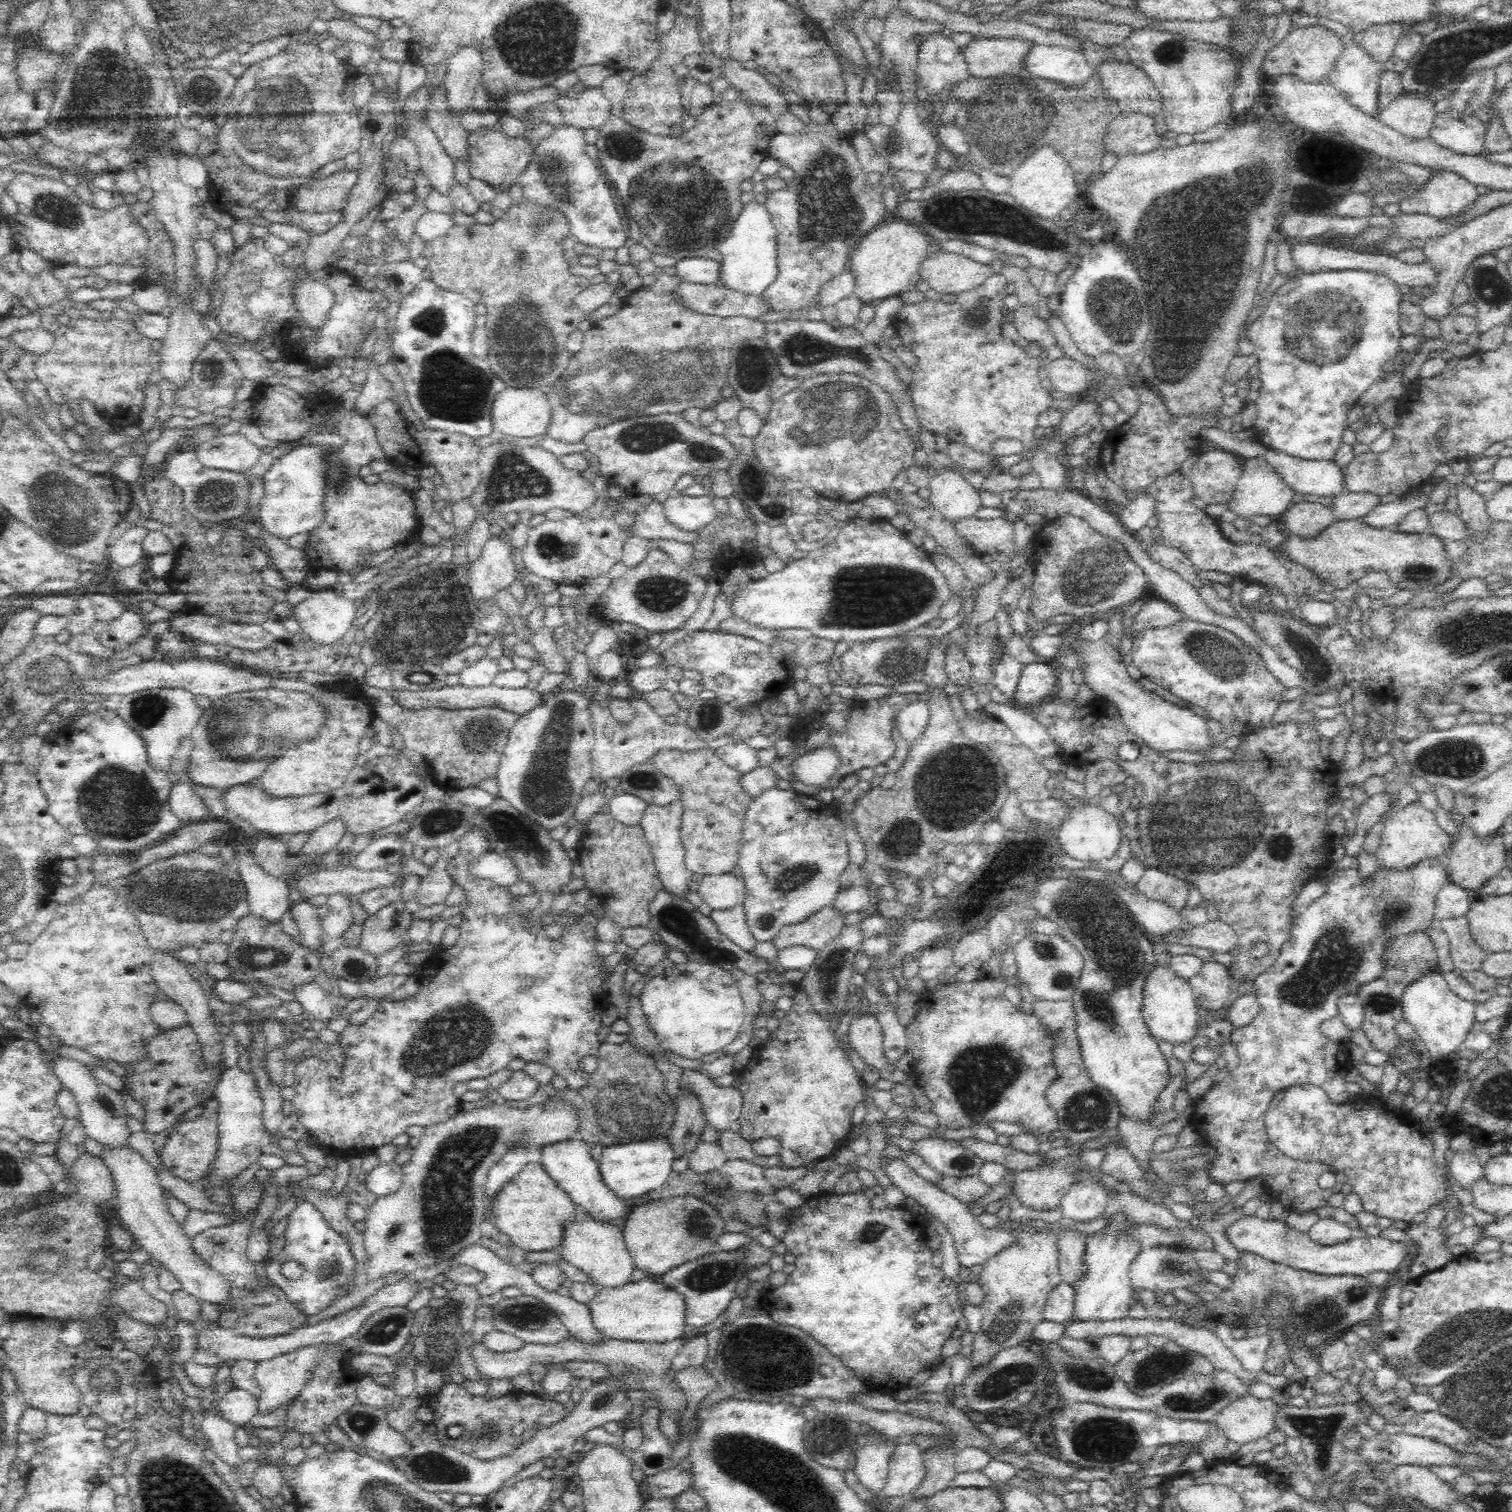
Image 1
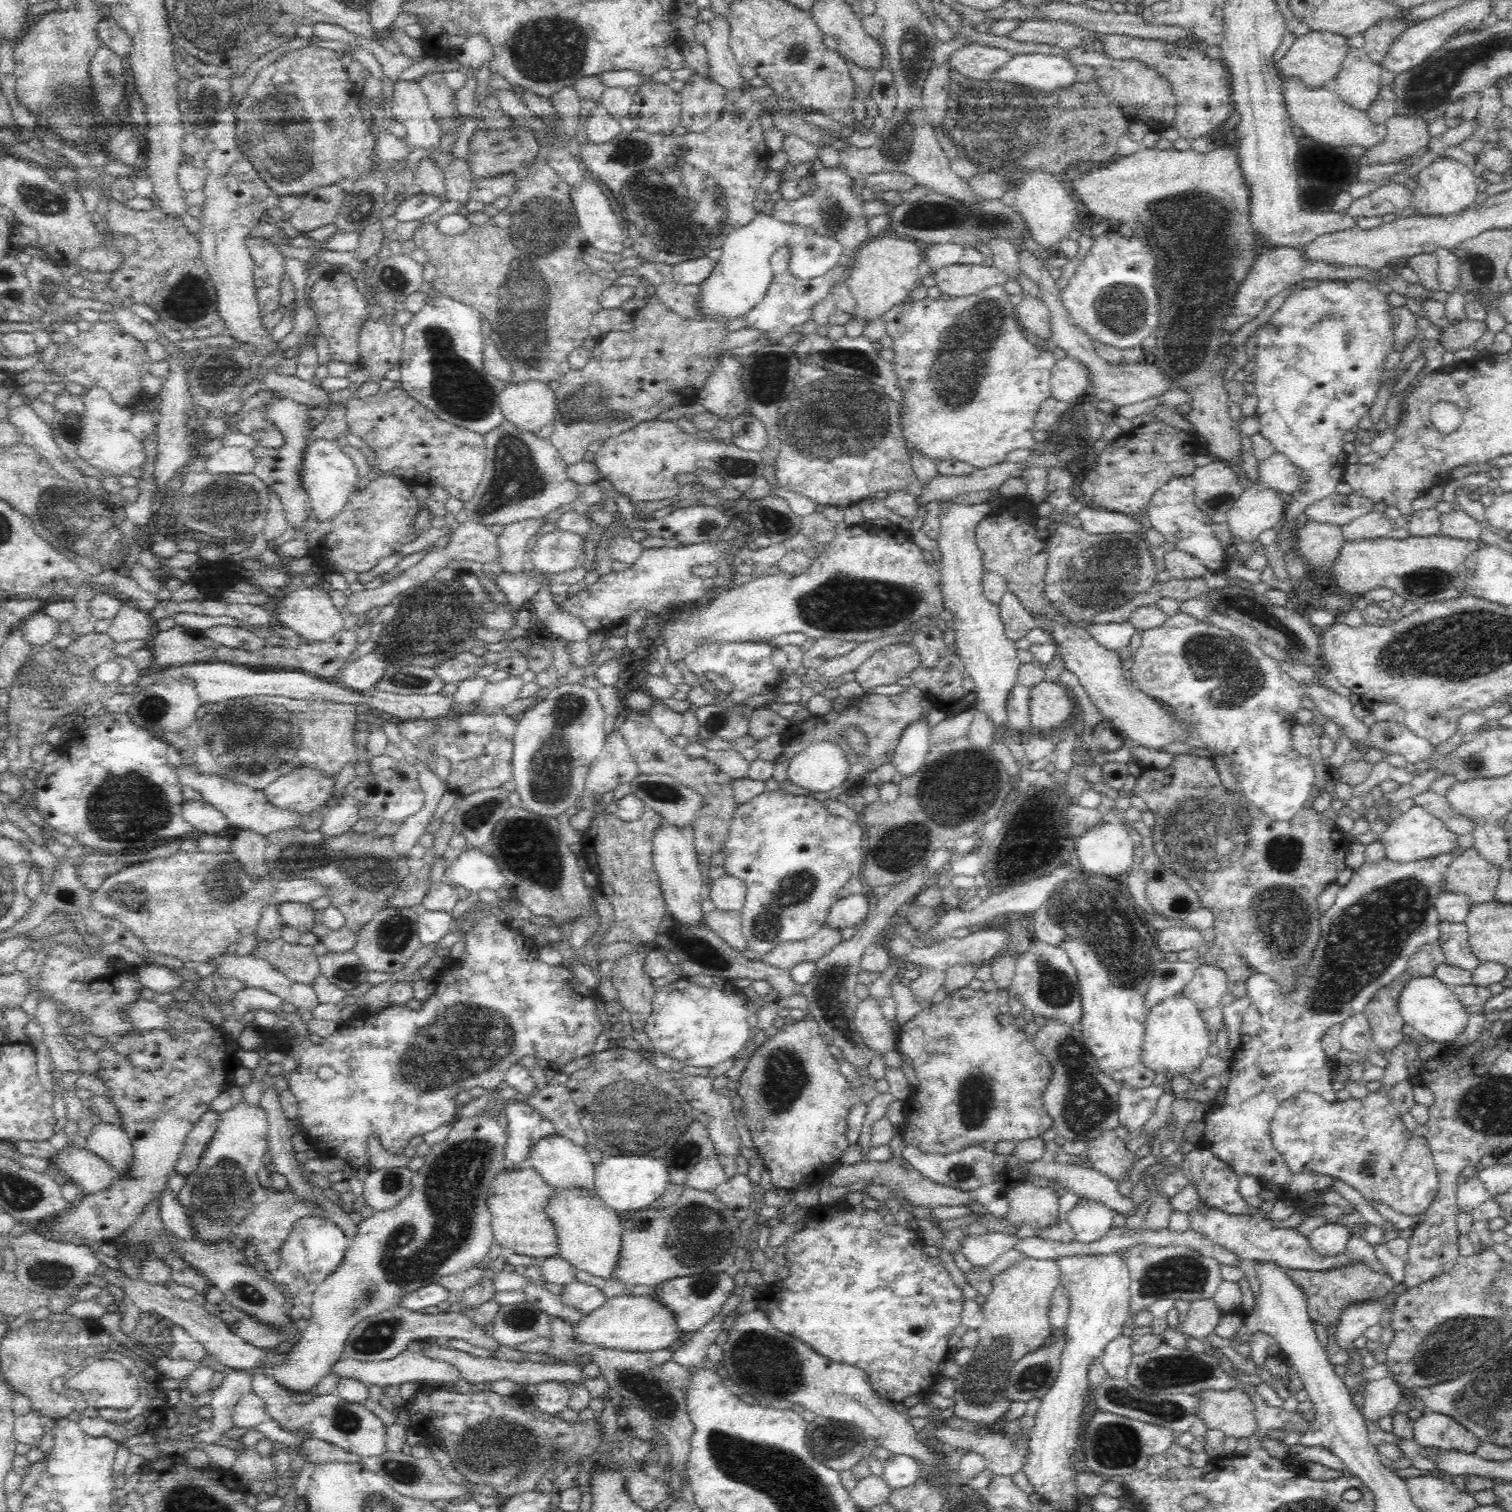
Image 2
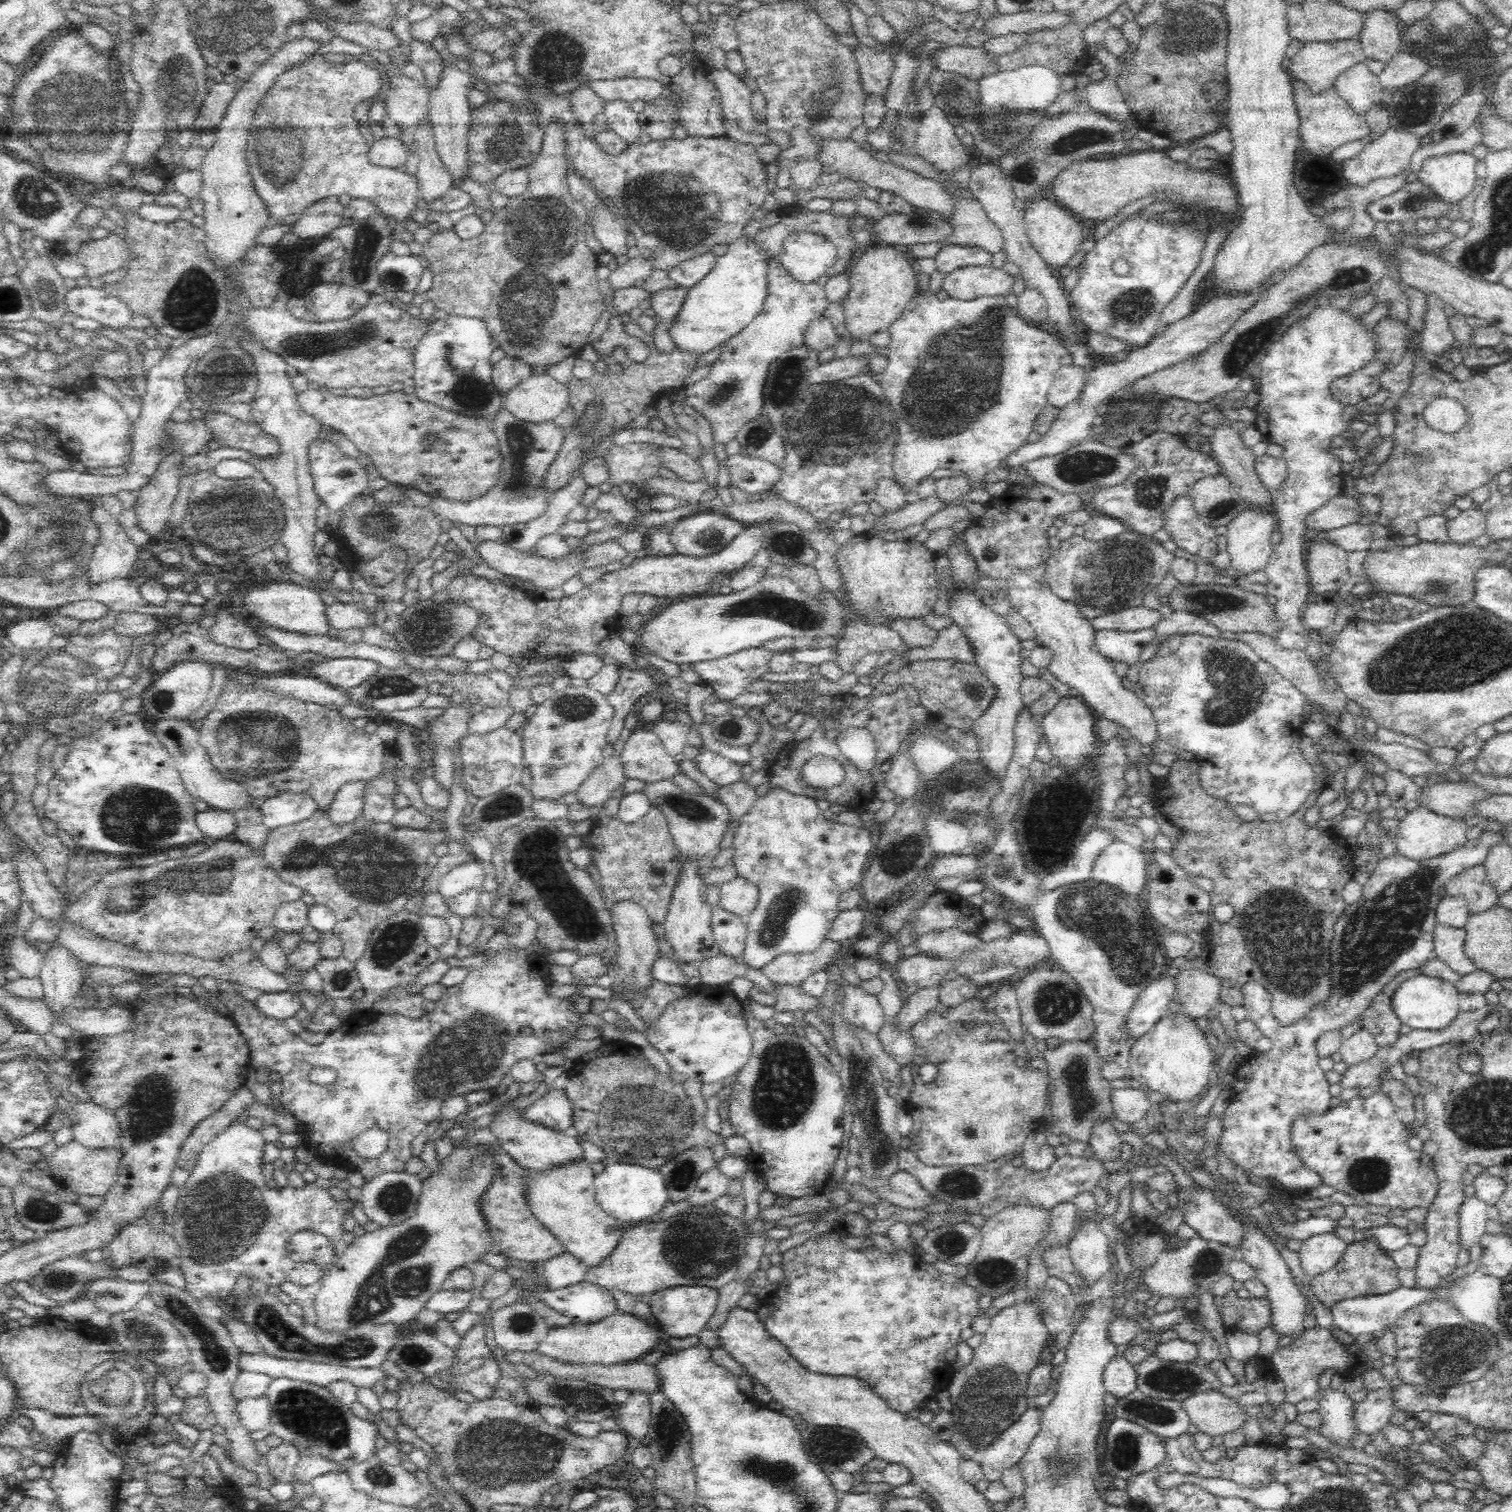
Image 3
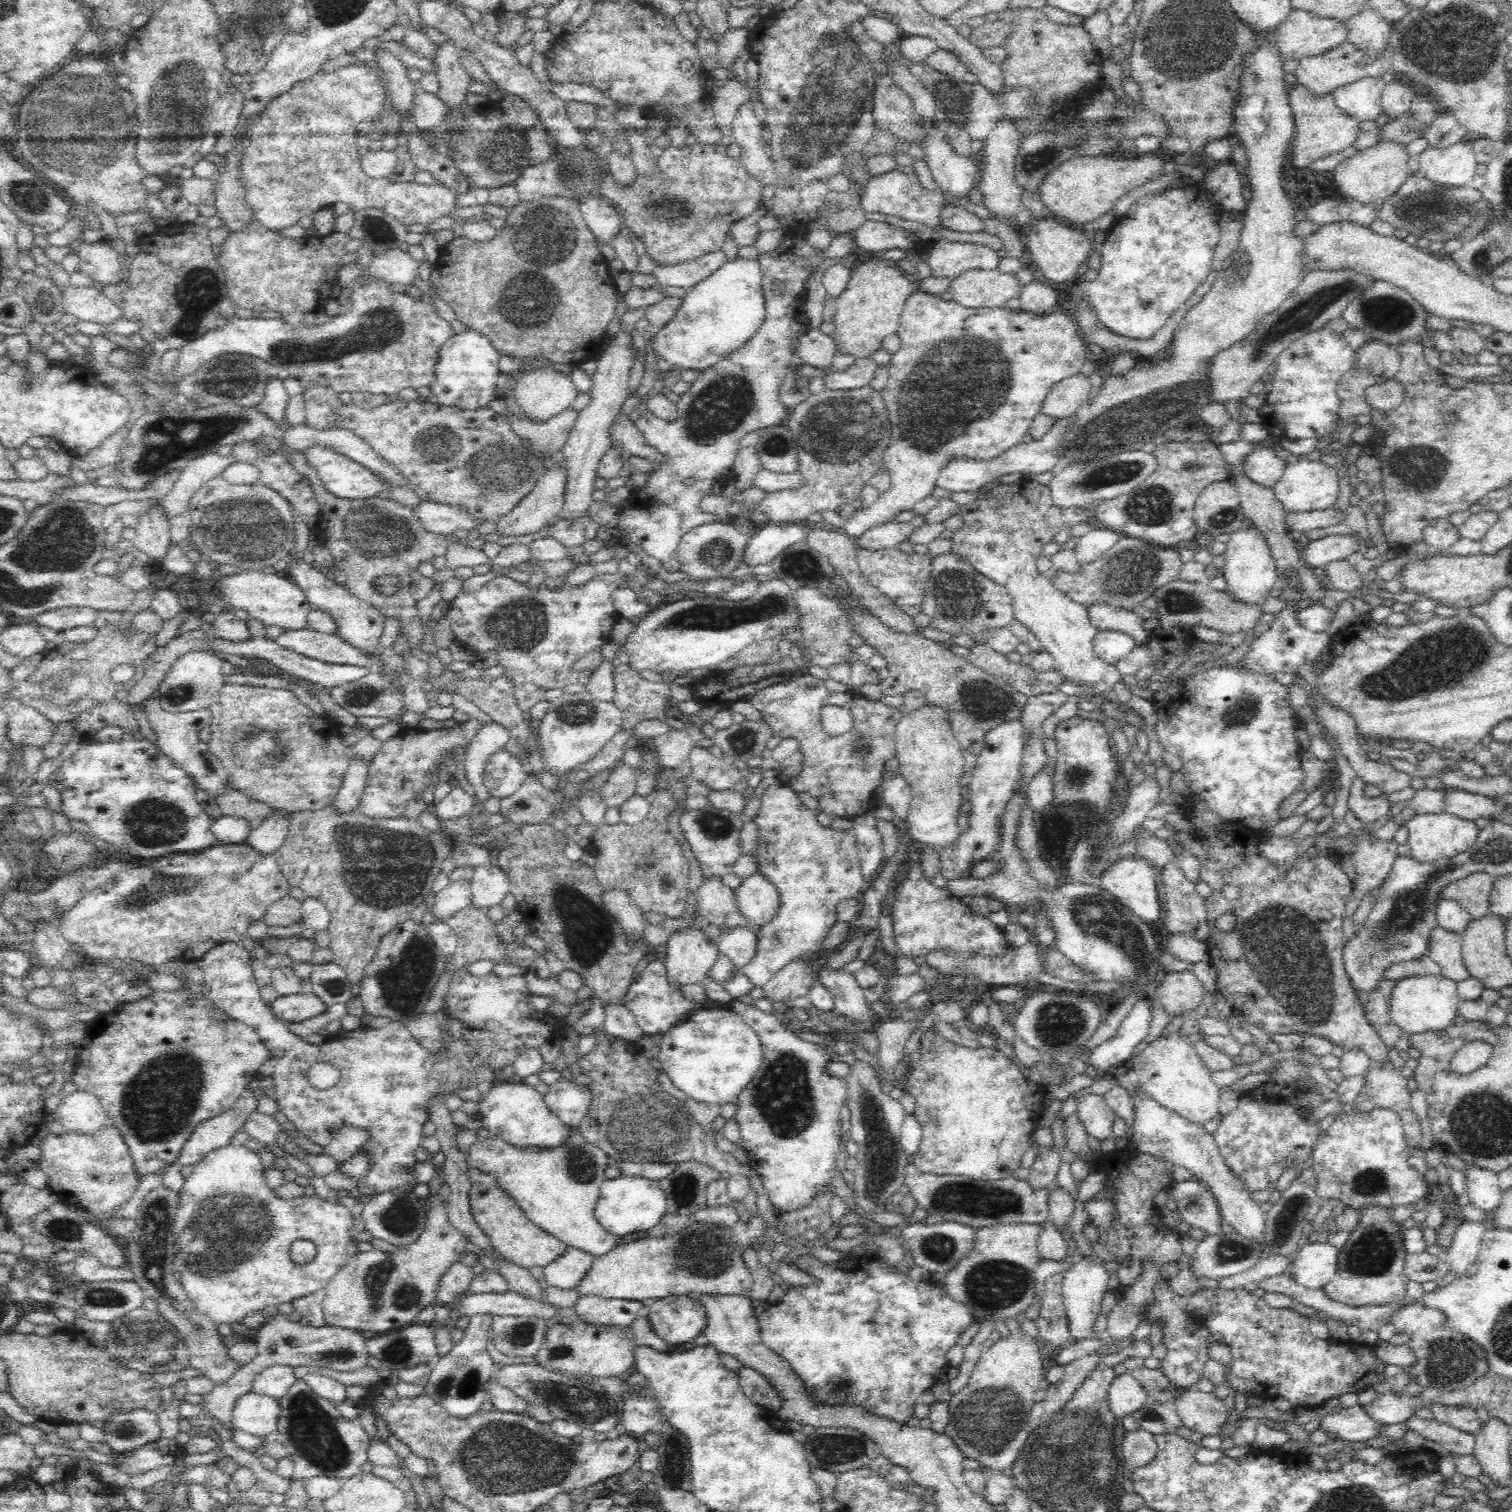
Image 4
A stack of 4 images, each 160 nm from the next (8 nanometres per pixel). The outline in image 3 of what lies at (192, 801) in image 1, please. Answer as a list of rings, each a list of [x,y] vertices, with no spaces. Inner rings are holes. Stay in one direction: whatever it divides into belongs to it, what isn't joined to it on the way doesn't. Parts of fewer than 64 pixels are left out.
[[[208,809],[204,812],[196,811],[196,826],[202,831],[206,840],[220,841],[233,834],[235,818],[232,811]]]

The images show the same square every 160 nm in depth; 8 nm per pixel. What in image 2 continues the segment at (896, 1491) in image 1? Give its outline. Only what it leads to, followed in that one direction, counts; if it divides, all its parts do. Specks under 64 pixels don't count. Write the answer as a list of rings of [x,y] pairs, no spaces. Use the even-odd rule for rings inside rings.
[[[905,1454],[892,1455],[882,1463],[883,1477],[892,1490],[913,1485],[923,1475],[920,1463]]]

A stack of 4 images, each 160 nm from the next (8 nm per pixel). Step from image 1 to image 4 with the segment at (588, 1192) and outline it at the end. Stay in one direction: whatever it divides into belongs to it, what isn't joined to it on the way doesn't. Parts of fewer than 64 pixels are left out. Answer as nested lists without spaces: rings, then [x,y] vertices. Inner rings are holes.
[[[498,1081],[487,1094],[483,1094],[478,1103],[477,1115],[484,1122],[489,1137],[498,1138],[506,1142],[506,1145],[521,1150],[546,1151],[558,1149],[569,1142],[571,1128],[559,1122],[550,1112],[535,1087]]]

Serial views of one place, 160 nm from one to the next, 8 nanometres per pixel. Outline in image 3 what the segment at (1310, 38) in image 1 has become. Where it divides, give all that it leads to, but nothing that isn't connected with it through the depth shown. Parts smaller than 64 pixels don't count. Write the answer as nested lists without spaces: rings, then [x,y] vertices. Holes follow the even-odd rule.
[[[1358,38],[1347,41],[1334,39],[1331,41],[1307,42],[1291,58],[1290,66],[1286,71],[1293,81],[1304,81],[1308,88],[1316,94],[1332,90],[1336,78],[1358,61],[1366,61]]]

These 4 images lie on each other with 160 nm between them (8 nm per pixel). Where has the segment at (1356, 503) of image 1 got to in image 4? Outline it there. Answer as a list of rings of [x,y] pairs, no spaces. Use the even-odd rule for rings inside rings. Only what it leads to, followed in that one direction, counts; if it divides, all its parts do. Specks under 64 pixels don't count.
[[[1332,505],[1309,513],[1287,513],[1285,524],[1288,528],[1307,533],[1310,530],[1318,530],[1318,528],[1328,528],[1328,526],[1340,524],[1344,522],[1345,518],[1346,512],[1342,508],[1336,508],[1336,506]]]

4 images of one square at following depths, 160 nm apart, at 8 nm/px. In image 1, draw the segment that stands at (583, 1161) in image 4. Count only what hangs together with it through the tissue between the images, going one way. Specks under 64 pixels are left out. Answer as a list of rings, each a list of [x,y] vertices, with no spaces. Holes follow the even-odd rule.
[[[579,1208],[577,1211],[575,1223],[565,1228],[565,1237],[558,1249],[558,1257],[586,1273],[589,1282],[598,1289],[620,1288],[630,1282],[636,1265],[624,1242],[622,1231],[617,1226],[586,1217]]]

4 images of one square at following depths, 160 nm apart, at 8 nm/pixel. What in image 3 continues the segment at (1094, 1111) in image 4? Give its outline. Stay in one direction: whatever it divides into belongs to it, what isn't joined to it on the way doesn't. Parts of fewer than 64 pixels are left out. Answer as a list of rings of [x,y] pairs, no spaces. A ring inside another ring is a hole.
[[[1107,1121],[1095,1125],[1094,1131],[1086,1143],[1092,1148],[1096,1159],[1102,1163],[1120,1159],[1121,1156],[1122,1138],[1112,1123]]]

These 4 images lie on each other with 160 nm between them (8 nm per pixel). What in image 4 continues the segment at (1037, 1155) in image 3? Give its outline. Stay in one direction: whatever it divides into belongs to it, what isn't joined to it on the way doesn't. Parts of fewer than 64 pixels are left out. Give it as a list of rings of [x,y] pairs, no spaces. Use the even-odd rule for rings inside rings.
[[[1033,1144],[1034,1152],[1038,1154],[1034,1164],[1029,1168],[1027,1177],[1028,1183],[1032,1185],[1032,1189],[1039,1189],[1044,1185],[1056,1182],[1057,1172],[1060,1167],[1061,1157],[1057,1150],[1048,1146],[1041,1146],[1041,1144]]]

